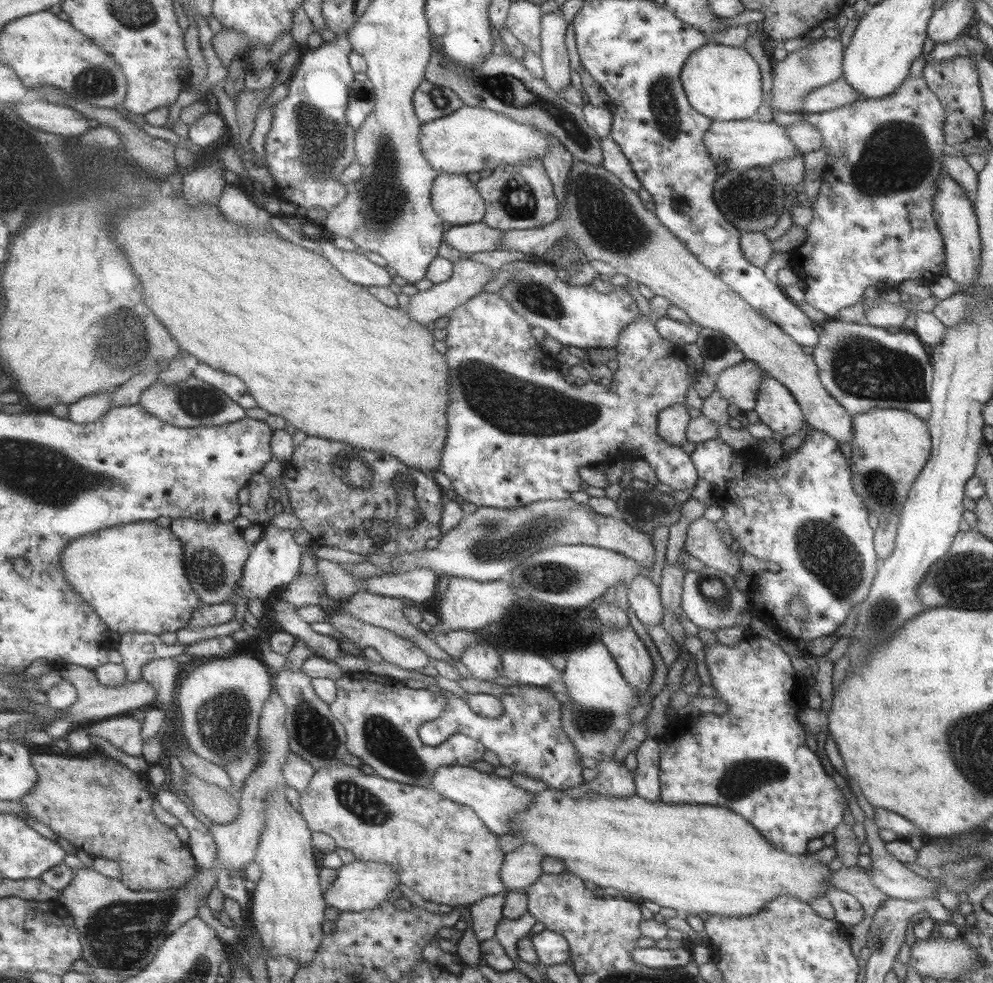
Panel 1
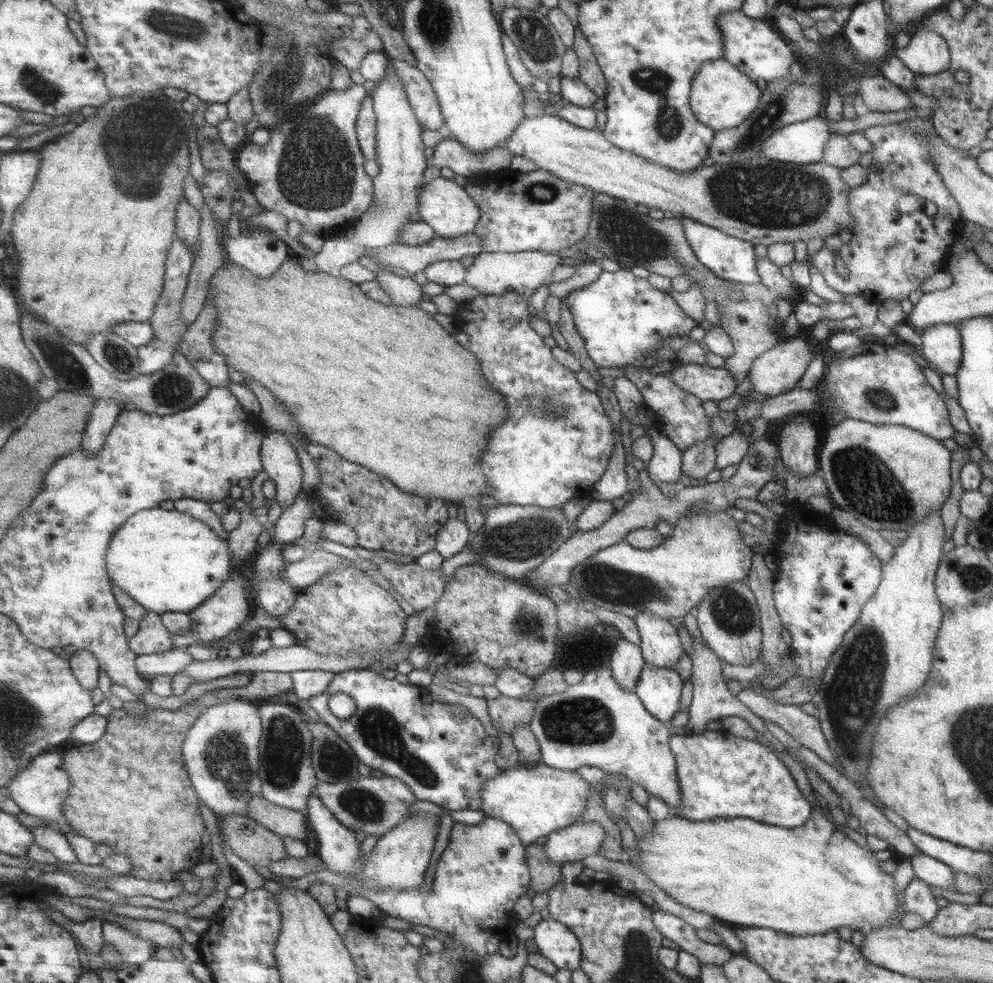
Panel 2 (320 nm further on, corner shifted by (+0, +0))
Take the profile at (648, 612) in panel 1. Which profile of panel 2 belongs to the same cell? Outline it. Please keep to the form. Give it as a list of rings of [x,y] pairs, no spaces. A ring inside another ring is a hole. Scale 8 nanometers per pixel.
[[[645,610],[636,614],[633,618],[636,624],[636,629],[639,635],[639,646],[641,655],[643,656],[644,663],[647,665],[655,666],[659,669],[676,668],[678,665],[679,657],[684,654],[677,637],[677,630],[665,618],[659,618],[654,614]]]

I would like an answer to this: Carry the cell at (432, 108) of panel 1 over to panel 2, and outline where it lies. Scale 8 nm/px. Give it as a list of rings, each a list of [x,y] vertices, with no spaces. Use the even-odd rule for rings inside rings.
[[[393,59],[395,71],[405,85],[407,99],[411,107],[415,110],[417,119],[431,130],[440,130],[443,127],[443,116],[439,109],[439,100],[433,84],[427,76],[416,66],[411,66],[409,62]]]

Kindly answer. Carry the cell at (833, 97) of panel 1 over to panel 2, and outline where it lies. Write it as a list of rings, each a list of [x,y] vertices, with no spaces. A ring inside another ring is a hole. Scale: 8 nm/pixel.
[[[863,77],[861,82],[857,84],[858,88],[861,88],[857,92],[856,96],[860,98],[863,105],[867,107],[869,111],[878,113],[896,112],[899,110],[911,109],[911,102],[907,98],[907,94],[903,92],[903,89],[899,89],[895,84],[891,84],[889,80],[881,77]]]

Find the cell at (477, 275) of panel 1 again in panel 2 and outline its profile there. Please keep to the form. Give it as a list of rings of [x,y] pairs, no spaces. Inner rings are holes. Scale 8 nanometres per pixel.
[[[542,250],[534,251],[521,251],[521,252],[481,252],[474,256],[473,262],[466,268],[465,278],[463,284],[475,288],[480,293],[485,295],[497,295],[503,296],[506,292],[516,292],[523,298],[527,299],[531,296],[531,293],[541,285],[548,285],[550,282],[550,276],[553,274],[553,270],[561,264],[561,253],[549,254]]]

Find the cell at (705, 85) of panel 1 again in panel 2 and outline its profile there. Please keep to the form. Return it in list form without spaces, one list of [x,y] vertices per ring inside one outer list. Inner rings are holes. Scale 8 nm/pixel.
[[[724,59],[703,63],[691,79],[690,86],[688,104],[691,113],[695,119],[715,133],[741,124],[759,105],[761,90]]]

